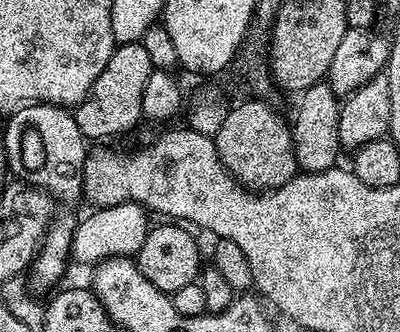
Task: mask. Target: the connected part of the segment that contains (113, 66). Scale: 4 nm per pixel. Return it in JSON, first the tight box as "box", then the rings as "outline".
{"box":[74,42,152,143],"outline":[[[141,42],[117,45],[110,55],[110,63],[102,67],[102,75],[94,79],[94,87],[90,87],[86,100],[75,106],[74,116],[78,131],[82,131],[89,142],[100,143],[103,142],[100,141],[103,137],[128,133],[136,124],[141,124],[142,94],[152,71],[150,55],[146,55],[146,47]]]}

